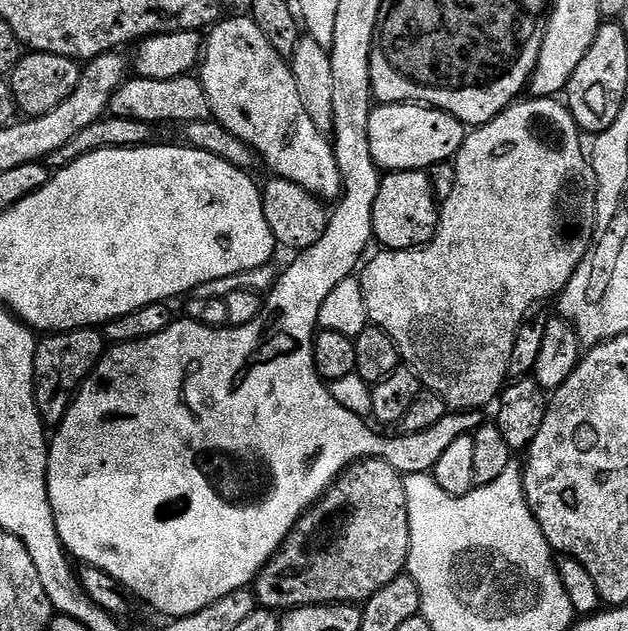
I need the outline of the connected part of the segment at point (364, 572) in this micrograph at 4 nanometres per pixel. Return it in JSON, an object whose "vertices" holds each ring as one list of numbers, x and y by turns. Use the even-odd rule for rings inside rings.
{"vertices":[[364,457,353,465,345,468,332,487,313,505,306,509,305,513,295,523,295,527,287,535,287,539,277,549,277,554,268,561,261,573,253,582,251,588,256,596,260,608,270,611,288,611,290,609,302,609,305,605,351,605,364,603,379,591,379,587,387,587,391,579,395,579,401,573,406,572,409,564,409,516,407,515,407,495,405,494,405,477,399,472,398,466,391,461,384,461,381,457]]}

